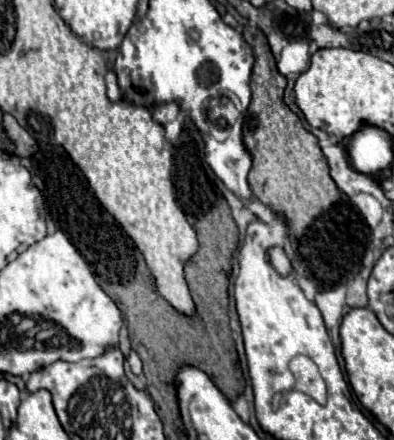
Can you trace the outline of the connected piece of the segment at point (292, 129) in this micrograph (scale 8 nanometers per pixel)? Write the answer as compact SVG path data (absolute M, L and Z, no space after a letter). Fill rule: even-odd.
M246 26L244 34L248 44L254 48L254 58L256 58L252 68L252 102L248 106L242 126L242 142L252 156L252 168L248 174L250 190L274 214L282 214L286 218L288 238L290 238L288 254L296 264L300 276L316 282L318 290L328 290L332 286L346 284L362 268L362 252L366 252L370 230L364 218L360 216L358 208L354 208L354 204L350 202L350 198L340 194L340 190L334 186L334 180L328 174L328 164L318 146L316 136L304 130L300 118L282 102L286 78L278 72L270 48L266 44L264 46L256 44L256 40L266 40L266 36L256 26Z

